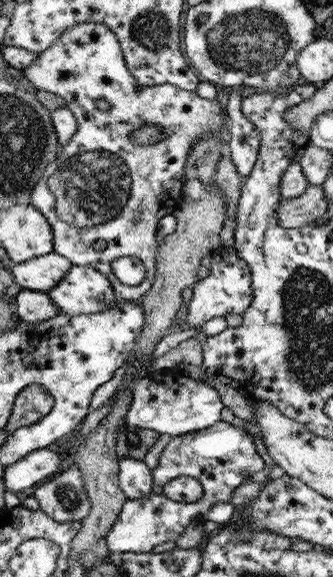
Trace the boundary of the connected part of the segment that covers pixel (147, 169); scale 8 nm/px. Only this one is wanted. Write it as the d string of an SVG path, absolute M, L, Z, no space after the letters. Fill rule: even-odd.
M83 22L77 23L69 27L61 37L53 41L53 45L45 49L45 51L37 54L35 61L31 63L26 69L23 70L24 74L28 77L29 82L33 84L38 90L46 90L53 92L57 96L63 97L63 100L67 102L67 109L75 115L77 131L70 139L70 142L59 151L56 161L53 161L48 168L44 170L43 178L37 182L35 189L32 191L31 206L37 207L45 214L45 218L52 225L52 234L55 238L55 250L60 256L67 258L75 266L91 266L100 270L101 273L105 273L109 281L115 287L116 300L118 302L125 302L131 300L139 301L149 289L152 288L153 281L156 280L156 262L159 252L160 242L157 241L157 226L159 226L159 220L165 216L165 214L171 214L175 208L179 208L179 202L181 202L181 188L183 184L186 184L186 170L185 164L188 162L188 155L194 150L194 145L209 137L210 134L228 134L229 124L231 124L230 116L227 114L227 110L221 107L221 103L217 99L205 99L197 95L196 92L189 92L187 90L179 89L173 84L155 85L151 87L141 86L133 75L127 69L125 65L125 59L123 58L123 51L121 51L121 45L117 40L115 33L109 29L105 24L95 22ZM97 100L105 100L109 104L109 110L102 112L97 108ZM145 124L154 124L154 126L160 126L164 128L165 139L162 139L159 143L153 145L135 145L132 142L132 131L144 126ZM130 256L138 257L139 260L145 265L146 275L143 281L136 286L128 286L119 281L113 271L111 271L112 262L118 258Z

